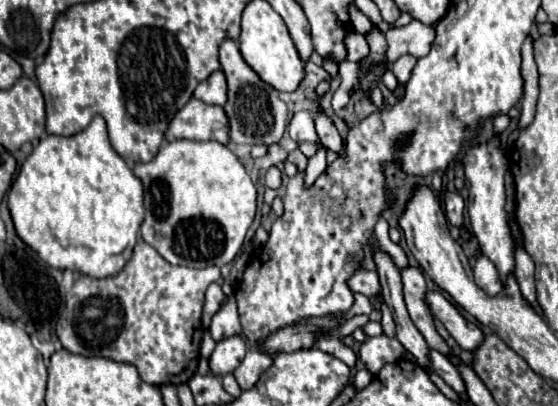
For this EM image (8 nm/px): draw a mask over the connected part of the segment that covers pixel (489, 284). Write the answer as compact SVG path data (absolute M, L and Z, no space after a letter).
M480 255L478 261L476 261L476 265L474 265L474 281L490 297L494 297L494 295L498 295L502 291L500 275L496 273L494 263L486 255Z

